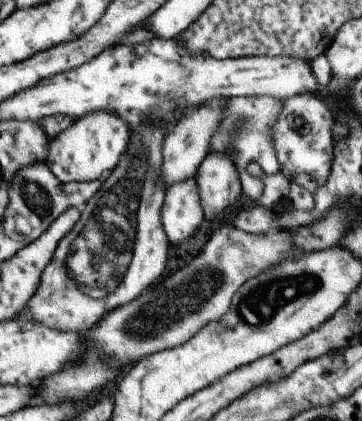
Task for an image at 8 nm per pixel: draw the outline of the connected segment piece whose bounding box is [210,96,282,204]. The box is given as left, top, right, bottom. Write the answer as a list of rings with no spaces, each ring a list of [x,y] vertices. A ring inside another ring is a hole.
[[[247,96],[230,98],[228,108],[224,110],[224,118],[220,120],[212,140],[210,149],[218,154],[232,154],[232,162],[236,162],[236,170],[240,174],[242,193],[252,202],[259,204],[264,182],[247,171],[250,163],[260,166],[266,176],[272,176],[280,171],[280,165],[275,153],[275,140],[272,138],[272,126],[278,122],[282,112],[282,101],[271,96]]]

